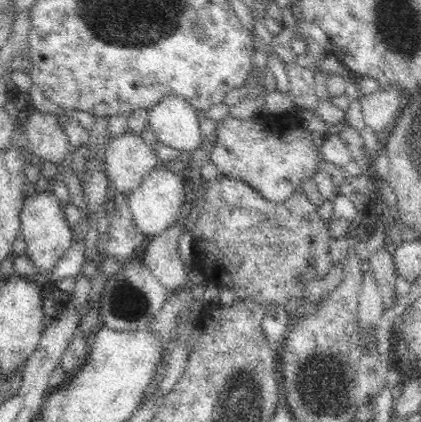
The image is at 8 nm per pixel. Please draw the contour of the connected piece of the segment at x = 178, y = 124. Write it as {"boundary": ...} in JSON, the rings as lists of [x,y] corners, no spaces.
{"boundary":[[[171,96],[149,110],[148,135],[182,153],[196,152],[203,142],[200,122],[196,111],[183,97]]]}

